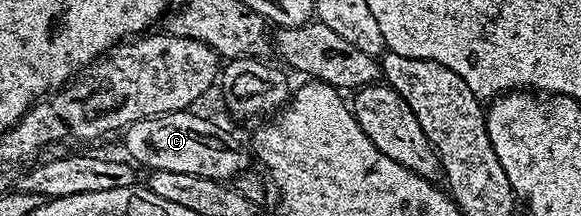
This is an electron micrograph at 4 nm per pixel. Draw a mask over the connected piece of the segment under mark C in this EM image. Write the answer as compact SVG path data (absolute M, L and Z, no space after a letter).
M195 110L141 118L128 124L122 136L126 155L136 165L148 164L151 170L181 170L181 174L231 182L253 164L252 153L244 141L243 145L229 129L198 116Z

